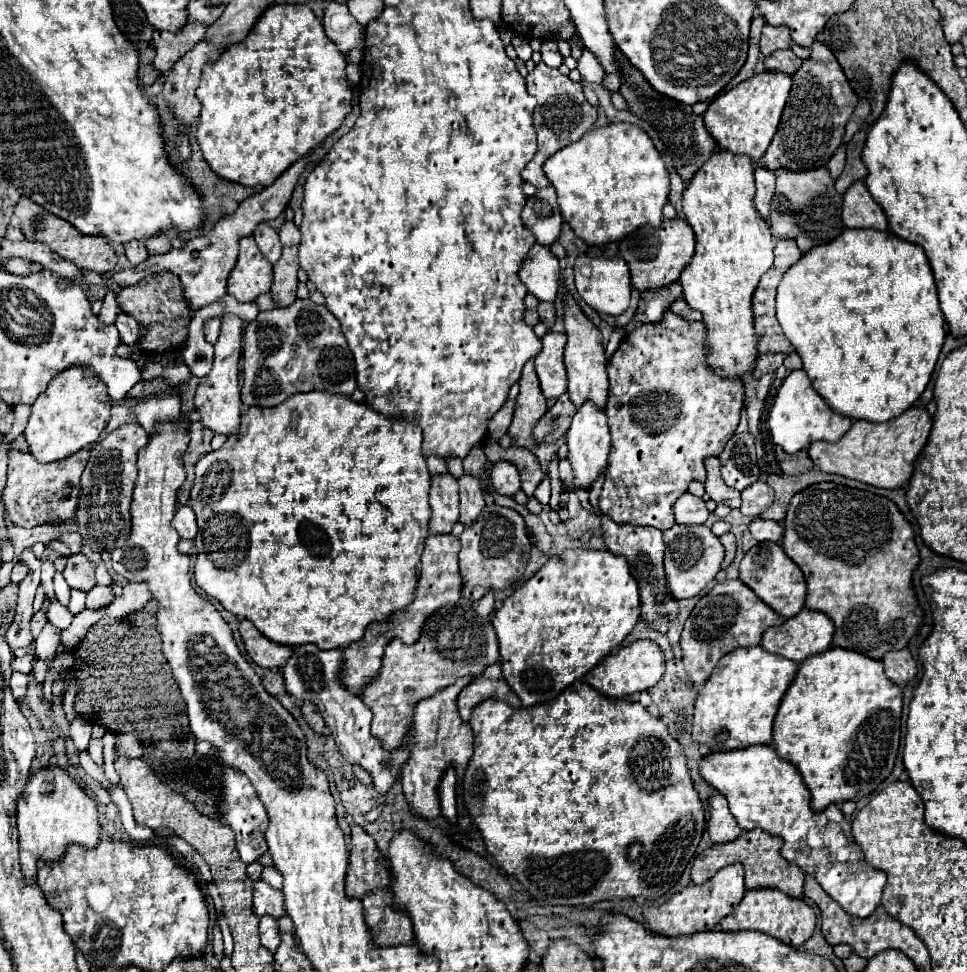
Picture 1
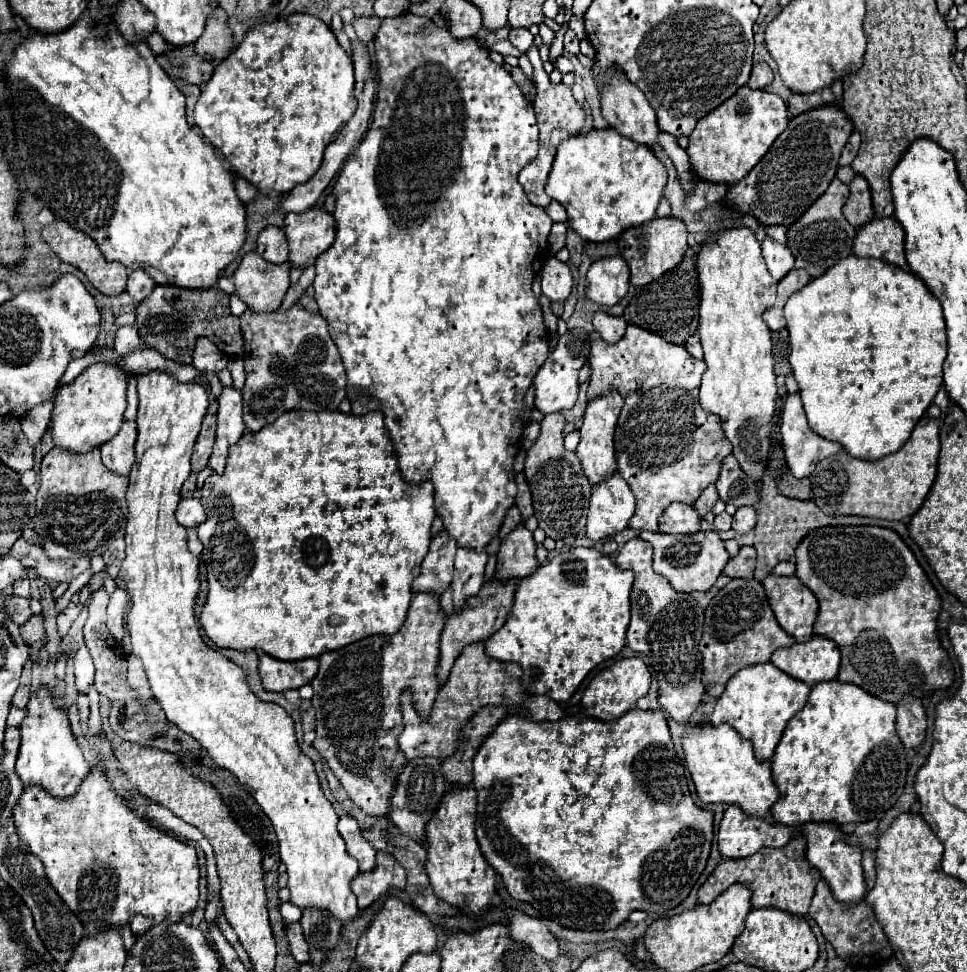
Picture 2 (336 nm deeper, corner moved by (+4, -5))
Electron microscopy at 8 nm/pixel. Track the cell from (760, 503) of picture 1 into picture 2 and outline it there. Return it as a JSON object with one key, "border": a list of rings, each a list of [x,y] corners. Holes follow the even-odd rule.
{"border":[[[740,507],[734,515],[734,521],[732,521],[732,529],[740,535],[748,533],[750,529],[754,529],[756,525],[756,511],[754,507]]]}

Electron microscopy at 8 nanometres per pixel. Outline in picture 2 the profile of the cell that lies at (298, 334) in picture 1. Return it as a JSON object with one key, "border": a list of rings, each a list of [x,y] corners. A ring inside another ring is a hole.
{"border":[[[294,303],[290,309],[276,313],[256,313],[248,309],[240,321],[246,367],[242,399],[248,431],[260,431],[292,409],[338,409],[340,401],[346,397],[346,371],[328,333],[328,323],[320,313],[310,313]]]}

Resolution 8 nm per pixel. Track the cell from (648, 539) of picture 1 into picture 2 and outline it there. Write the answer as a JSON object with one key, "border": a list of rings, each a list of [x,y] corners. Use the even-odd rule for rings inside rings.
{"border":[[[632,539],[628,541],[616,557],[616,565],[620,569],[632,569],[634,571],[634,587],[632,587],[632,619],[628,625],[626,633],[626,645],[632,651],[644,653],[644,663],[652,669],[658,681],[658,701],[666,713],[674,721],[688,721],[688,717],[694,713],[698,707],[702,695],[704,695],[704,685],[702,685],[702,655],[700,655],[700,639],[704,633],[704,609],[698,605],[698,601],[690,593],[678,593],[672,587],[668,587],[666,579],[662,575],[656,575],[652,569],[652,545],[642,541],[642,539]]]}

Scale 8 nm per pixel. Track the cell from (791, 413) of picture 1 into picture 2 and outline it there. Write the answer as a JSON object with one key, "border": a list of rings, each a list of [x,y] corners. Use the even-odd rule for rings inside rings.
{"border":[[[798,393],[786,397],[780,421],[782,421],[780,433],[782,433],[786,463],[790,473],[798,479],[810,477],[814,467],[822,459],[836,455],[842,449],[838,443],[820,439],[820,435],[810,431],[806,413],[802,409],[802,399]]]}

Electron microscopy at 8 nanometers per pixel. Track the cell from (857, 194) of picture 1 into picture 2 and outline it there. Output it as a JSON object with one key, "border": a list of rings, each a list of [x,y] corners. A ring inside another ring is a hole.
{"border":[[[876,217],[860,227],[854,239],[854,253],[858,257],[882,259],[908,271],[908,263],[904,259],[904,229],[894,217]]]}

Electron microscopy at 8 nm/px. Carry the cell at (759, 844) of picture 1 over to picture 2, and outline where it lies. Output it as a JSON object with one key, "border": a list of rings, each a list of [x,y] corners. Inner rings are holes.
{"border":[[[794,839],[790,843],[790,857],[786,857],[784,849],[772,849],[758,851],[756,855],[750,855],[748,859],[722,859],[720,865],[714,869],[714,873],[708,877],[708,881],[698,891],[700,903],[712,903],[720,893],[724,893],[734,883],[752,885],[752,907],[774,907],[788,911],[792,915],[806,915],[810,901],[814,897],[814,887],[820,881],[820,871],[812,867],[804,857],[804,839]]]}

